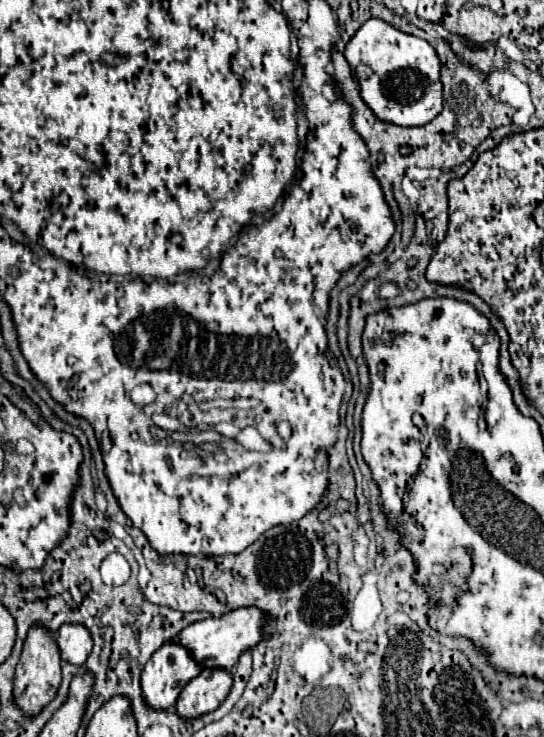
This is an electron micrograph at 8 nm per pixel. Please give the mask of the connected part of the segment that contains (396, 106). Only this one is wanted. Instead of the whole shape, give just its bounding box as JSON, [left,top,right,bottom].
[345,19,441,127]

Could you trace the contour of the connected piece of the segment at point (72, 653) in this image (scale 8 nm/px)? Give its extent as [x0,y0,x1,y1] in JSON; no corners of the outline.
[57,623,91,667]

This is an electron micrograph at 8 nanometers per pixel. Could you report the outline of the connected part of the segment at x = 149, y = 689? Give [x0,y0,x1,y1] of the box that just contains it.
[141,641,203,709]

